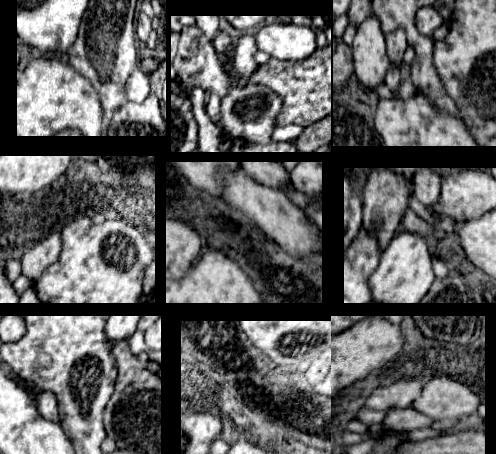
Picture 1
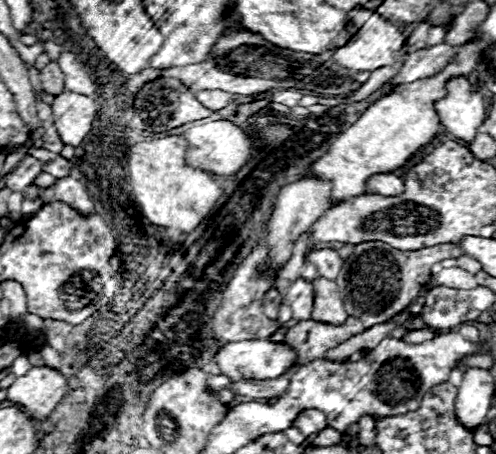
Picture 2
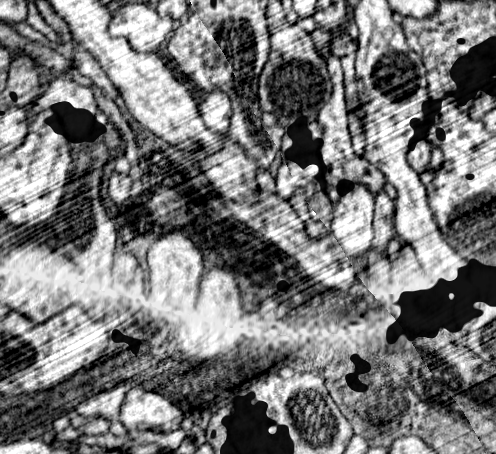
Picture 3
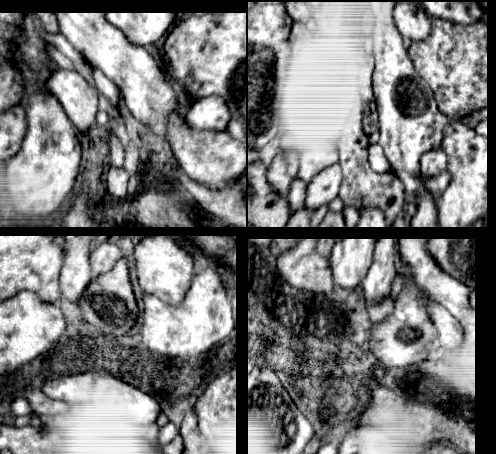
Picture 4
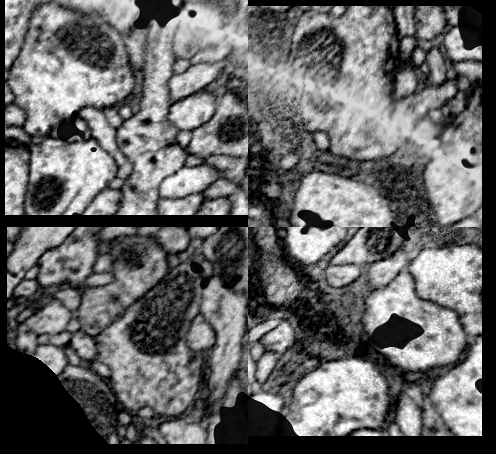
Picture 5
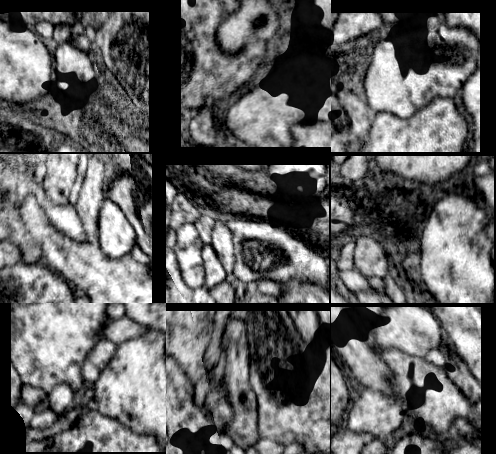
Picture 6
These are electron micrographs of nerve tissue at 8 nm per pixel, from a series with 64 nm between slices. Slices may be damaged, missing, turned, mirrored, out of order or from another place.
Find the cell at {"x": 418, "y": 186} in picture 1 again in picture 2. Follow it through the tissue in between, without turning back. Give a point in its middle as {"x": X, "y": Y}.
{"x": 421, "y": 65}

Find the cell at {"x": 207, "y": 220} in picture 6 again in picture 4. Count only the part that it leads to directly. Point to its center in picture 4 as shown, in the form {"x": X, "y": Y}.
{"x": 297, "y": 194}

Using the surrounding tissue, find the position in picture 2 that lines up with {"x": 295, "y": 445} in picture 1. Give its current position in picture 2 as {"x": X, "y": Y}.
{"x": 60, "y": 447}

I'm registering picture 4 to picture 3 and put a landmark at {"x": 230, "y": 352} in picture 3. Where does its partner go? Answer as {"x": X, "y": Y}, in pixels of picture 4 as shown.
{"x": 204, "y": 348}

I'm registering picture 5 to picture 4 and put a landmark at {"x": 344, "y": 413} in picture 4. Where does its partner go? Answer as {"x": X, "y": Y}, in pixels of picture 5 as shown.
{"x": 263, "y": 23}

